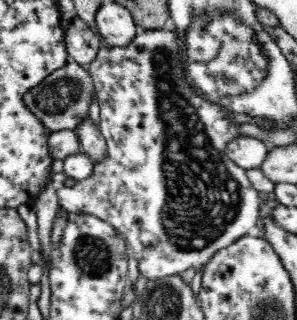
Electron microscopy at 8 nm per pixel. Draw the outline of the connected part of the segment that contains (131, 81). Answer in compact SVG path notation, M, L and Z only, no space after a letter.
M162 28L161 30L139 30L135 38L124 47L103 47L98 50L96 59L86 64L85 67L93 79L95 95L100 106L100 131L106 140L106 157L102 161L94 162L93 174L89 178L77 181L72 187L64 186L56 190L59 204L64 213L92 214L109 221L126 239L128 246L133 249L138 262L138 269L147 280L175 277L181 272L189 270L189 268L203 271L217 251L233 244L234 240L245 236L253 226L260 223L259 191L249 183L249 179L245 175L246 170L237 166L226 152L228 142L241 135L238 130L240 124L236 124L231 118L228 118L230 112L207 99L203 99L189 86L184 75L182 52L182 41L178 38L176 30L164 30Z

